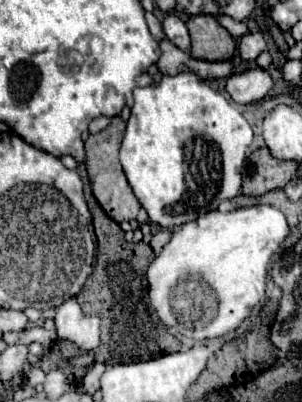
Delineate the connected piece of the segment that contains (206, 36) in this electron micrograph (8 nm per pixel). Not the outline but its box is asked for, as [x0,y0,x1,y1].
[188,16,236,62]

